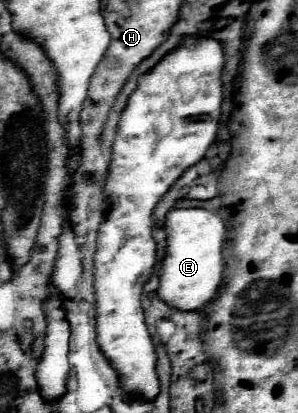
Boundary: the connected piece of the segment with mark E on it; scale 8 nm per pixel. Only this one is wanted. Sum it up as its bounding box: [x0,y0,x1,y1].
[157,209,223,311]

